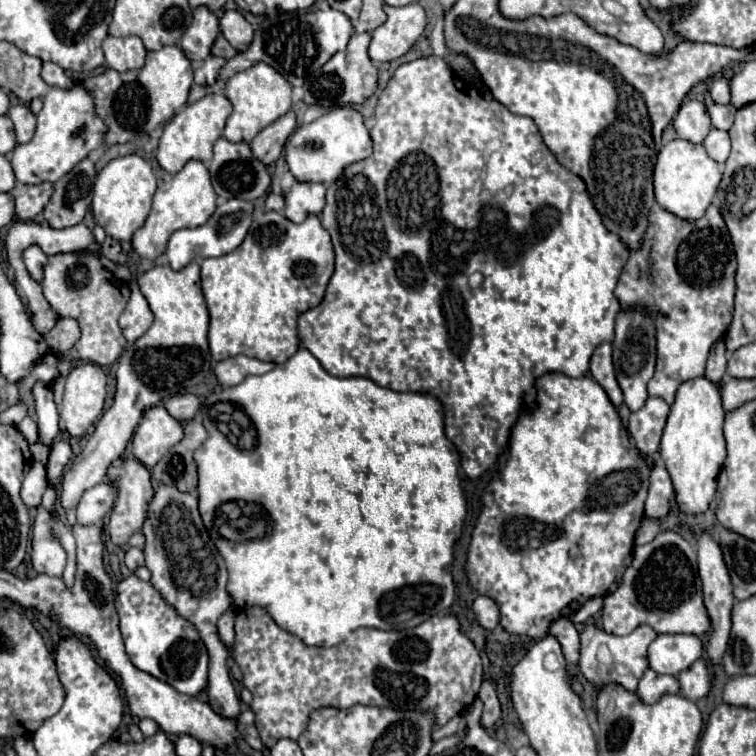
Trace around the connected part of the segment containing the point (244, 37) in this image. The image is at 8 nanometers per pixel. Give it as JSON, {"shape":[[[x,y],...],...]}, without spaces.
{"shape":[[[225,11],[221,17],[221,31],[225,39],[237,49],[245,51],[253,39],[253,29],[239,11]]]}

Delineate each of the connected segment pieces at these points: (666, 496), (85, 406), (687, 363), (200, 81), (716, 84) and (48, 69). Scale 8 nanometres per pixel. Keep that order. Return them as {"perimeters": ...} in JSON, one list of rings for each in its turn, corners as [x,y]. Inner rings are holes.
{"perimeters":[[[[653,465],[649,477],[649,495],[645,501],[645,515],[653,519],[661,519],[669,513],[669,507],[675,499],[673,483],[663,465]]],[[[83,363],[71,369],[71,373],[65,379],[65,393],[61,407],[61,419],[65,421],[65,429],[71,437],[83,437],[87,433],[87,427],[99,419],[105,403],[105,393],[107,393],[107,375],[99,365]]],[[[711,205],[705,215],[697,221],[685,221],[677,215],[655,207],[651,209],[651,219],[643,235],[641,249],[631,251],[629,261],[625,263],[619,283],[615,287],[615,297],[619,299],[621,309],[639,309],[643,315],[655,319],[655,337],[657,337],[657,365],[655,375],[647,385],[651,397],[661,397],[665,403],[675,401],[675,393],[681,383],[705,375],[705,363],[711,347],[725,337],[733,313],[735,297],[735,251],[727,231],[727,225],[715,205]]],[[[209,55],[205,59],[205,63],[195,69],[195,83],[197,85],[213,85],[217,75],[219,75],[219,69],[225,65],[225,61],[221,57],[215,57],[215,55]]],[[[715,79],[711,83],[711,89],[709,89],[709,95],[715,103],[723,103],[727,105],[729,99],[731,99],[731,91],[729,91],[729,81],[727,79]]],[[[43,63],[41,77],[47,85],[57,85],[57,87],[71,87],[73,85],[73,81],[65,75],[65,71],[55,63]]]]}

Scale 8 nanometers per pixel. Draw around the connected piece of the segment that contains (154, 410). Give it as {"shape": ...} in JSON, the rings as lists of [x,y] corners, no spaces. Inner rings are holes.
{"shape":[[[151,407],[145,411],[133,435],[133,455],[147,467],[153,469],[155,463],[183,439],[183,429],[177,419],[173,419],[165,407]]]}

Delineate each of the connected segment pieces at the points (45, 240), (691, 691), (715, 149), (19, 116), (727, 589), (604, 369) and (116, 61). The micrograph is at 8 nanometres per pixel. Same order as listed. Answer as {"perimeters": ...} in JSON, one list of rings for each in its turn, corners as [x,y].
{"perimeters":[[[[17,221],[11,225],[7,237],[5,237],[5,249],[7,249],[7,257],[9,257],[9,263],[11,267],[15,269],[17,273],[17,281],[21,281],[23,285],[27,285],[27,269],[25,269],[25,263],[23,263],[23,251],[31,245],[37,245],[43,249],[45,255],[57,255],[57,253],[71,253],[71,251],[95,251],[99,245],[93,237],[93,233],[83,225],[75,225],[71,227],[69,231],[65,229],[53,229],[49,227],[47,223],[25,223],[25,221]]],[[[699,659],[691,665],[691,669],[687,671],[681,671],[677,675],[677,681],[679,681],[679,695],[691,699],[691,701],[697,701],[701,697],[705,697],[711,689],[711,671],[709,671],[709,665],[707,661]]],[[[711,129],[709,135],[703,141],[703,147],[707,149],[707,155],[711,159],[715,159],[719,165],[723,165],[727,161],[727,155],[731,151],[731,139],[727,135],[727,131],[719,131],[719,129]]],[[[15,105],[9,109],[7,115],[15,125],[17,143],[27,143],[35,133],[35,115],[29,111],[27,105]]],[[[703,533],[699,537],[699,577],[703,583],[703,603],[705,603],[709,621],[711,621],[711,631],[709,631],[709,641],[707,641],[705,653],[707,653],[709,665],[715,667],[721,663],[723,651],[727,647],[727,639],[729,639],[729,631],[731,631],[731,609],[733,609],[735,597],[733,597],[733,587],[731,587],[727,567],[723,563],[721,547],[709,533]]],[[[601,343],[595,351],[593,351],[593,357],[591,357],[591,363],[589,363],[589,371],[593,375],[593,379],[605,389],[609,401],[615,405],[615,407],[621,407],[623,403],[623,393],[617,385],[617,379],[615,379],[615,373],[613,373],[613,363],[611,363],[611,343]]],[[[105,37],[103,41],[105,61],[111,69],[123,73],[131,69],[139,69],[145,63],[145,47],[139,37]]]]}

